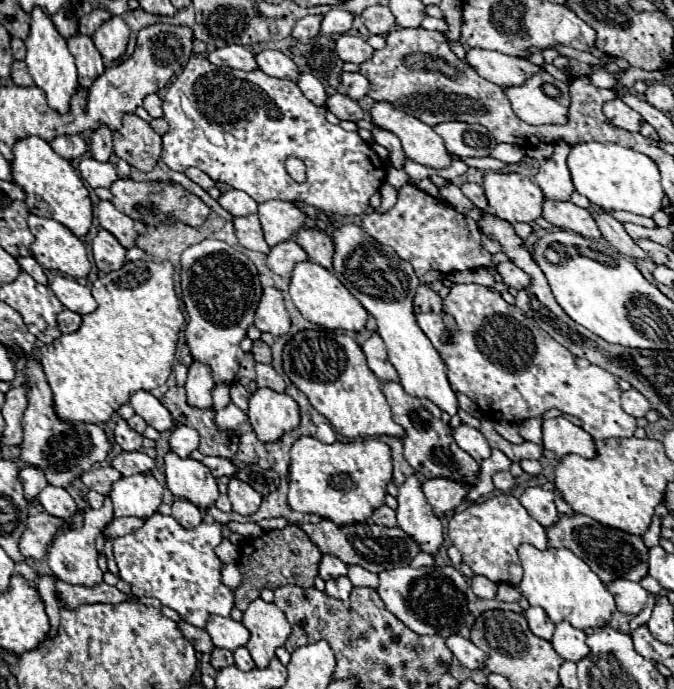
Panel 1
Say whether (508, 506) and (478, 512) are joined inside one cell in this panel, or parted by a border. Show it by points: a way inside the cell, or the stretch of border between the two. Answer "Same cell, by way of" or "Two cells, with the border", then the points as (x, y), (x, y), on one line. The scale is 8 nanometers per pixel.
Same cell, by way of (494, 510)

